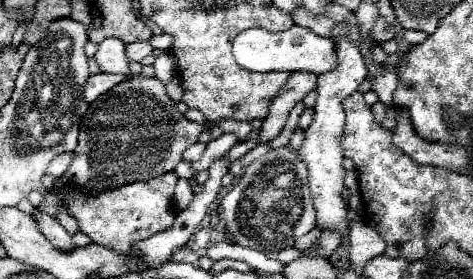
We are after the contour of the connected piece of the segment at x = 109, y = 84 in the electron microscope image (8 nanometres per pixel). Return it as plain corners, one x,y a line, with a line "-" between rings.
95,74
95,76
89,76
89,80
83,86
83,96
85,96
87,102
93,102
97,96
101,96
103,92
111,90
115,84
119,84
127,78
129,76
123,76
123,74

